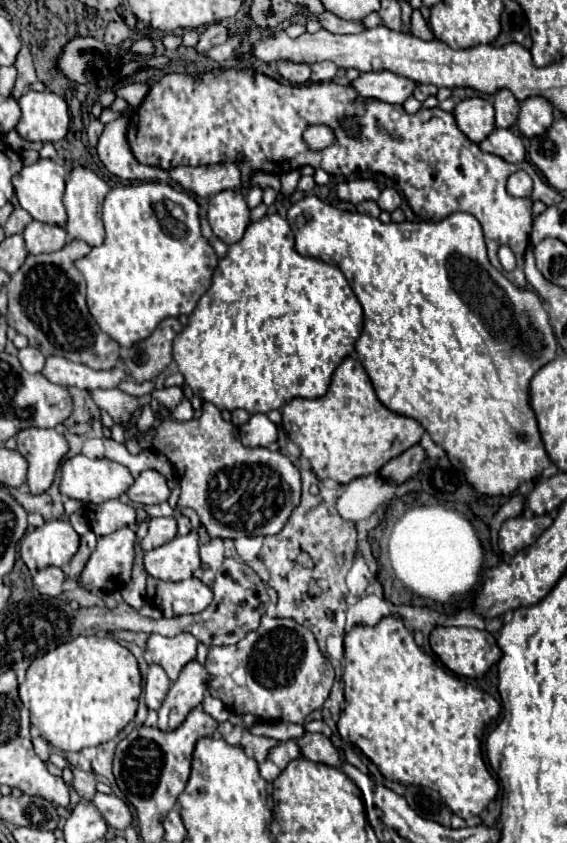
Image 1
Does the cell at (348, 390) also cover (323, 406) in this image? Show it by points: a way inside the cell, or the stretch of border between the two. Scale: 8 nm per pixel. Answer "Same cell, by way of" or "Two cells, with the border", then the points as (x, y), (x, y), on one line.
Same cell, by way of (332, 402)

